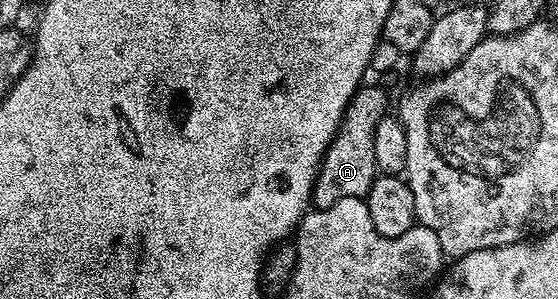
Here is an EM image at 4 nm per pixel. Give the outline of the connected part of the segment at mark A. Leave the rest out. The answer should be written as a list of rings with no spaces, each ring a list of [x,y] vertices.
[[[363,86],[354,93],[344,110],[336,134],[318,165],[318,177],[312,193],[315,209],[332,206],[340,202],[340,198],[364,198],[370,193],[370,187],[379,175],[372,141],[376,138],[376,125],[380,123],[380,118],[386,115],[386,96],[380,89]]]

